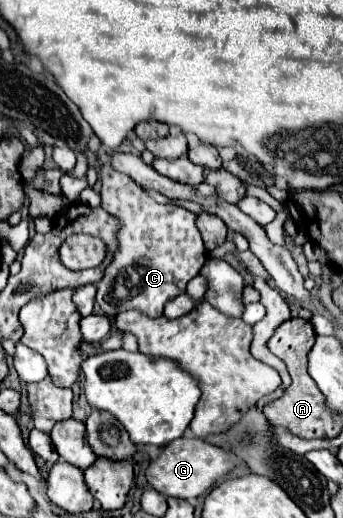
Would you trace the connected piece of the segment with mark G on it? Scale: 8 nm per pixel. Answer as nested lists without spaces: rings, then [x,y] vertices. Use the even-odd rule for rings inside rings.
[[[179,438],[169,442],[163,452],[149,462],[145,476],[147,482],[163,496],[183,498],[183,500],[195,500],[201,496],[209,486],[213,486],[221,476],[225,476],[229,470],[233,470],[237,458],[233,452],[225,452],[223,448],[199,440],[199,438]]]

